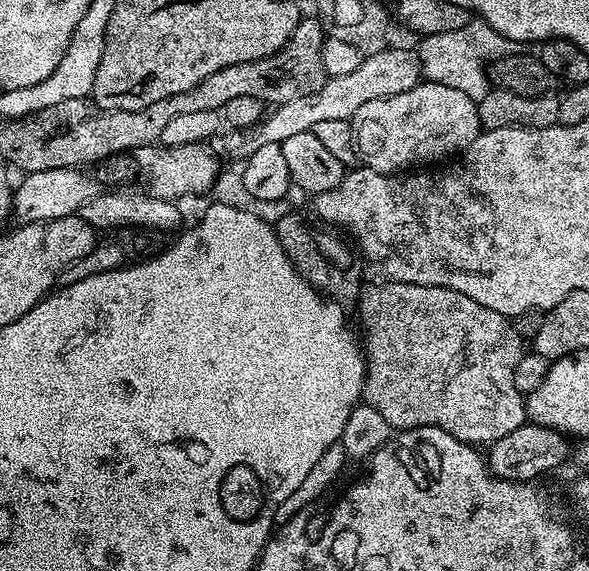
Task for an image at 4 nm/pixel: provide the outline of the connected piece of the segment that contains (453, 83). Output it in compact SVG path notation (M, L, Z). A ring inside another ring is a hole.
M475 16L461 28L453 28L453 32L437 32L420 37L417 55L422 77L426 81L436 82L448 88L465 92L466 96L476 100L484 98L493 88L492 79L489 77L488 64L494 64L502 57L528 53L529 50L528 43L509 40L509 36L479 38L479 33L484 33L484 30L483 19ZM485 62L488 62L487 66Z

